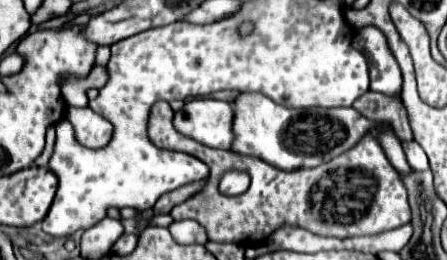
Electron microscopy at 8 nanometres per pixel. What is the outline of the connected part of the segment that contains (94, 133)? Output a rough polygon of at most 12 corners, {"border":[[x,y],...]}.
{"border":[[67,109],[81,145],[105,147],[113,125],[93,109]]}

